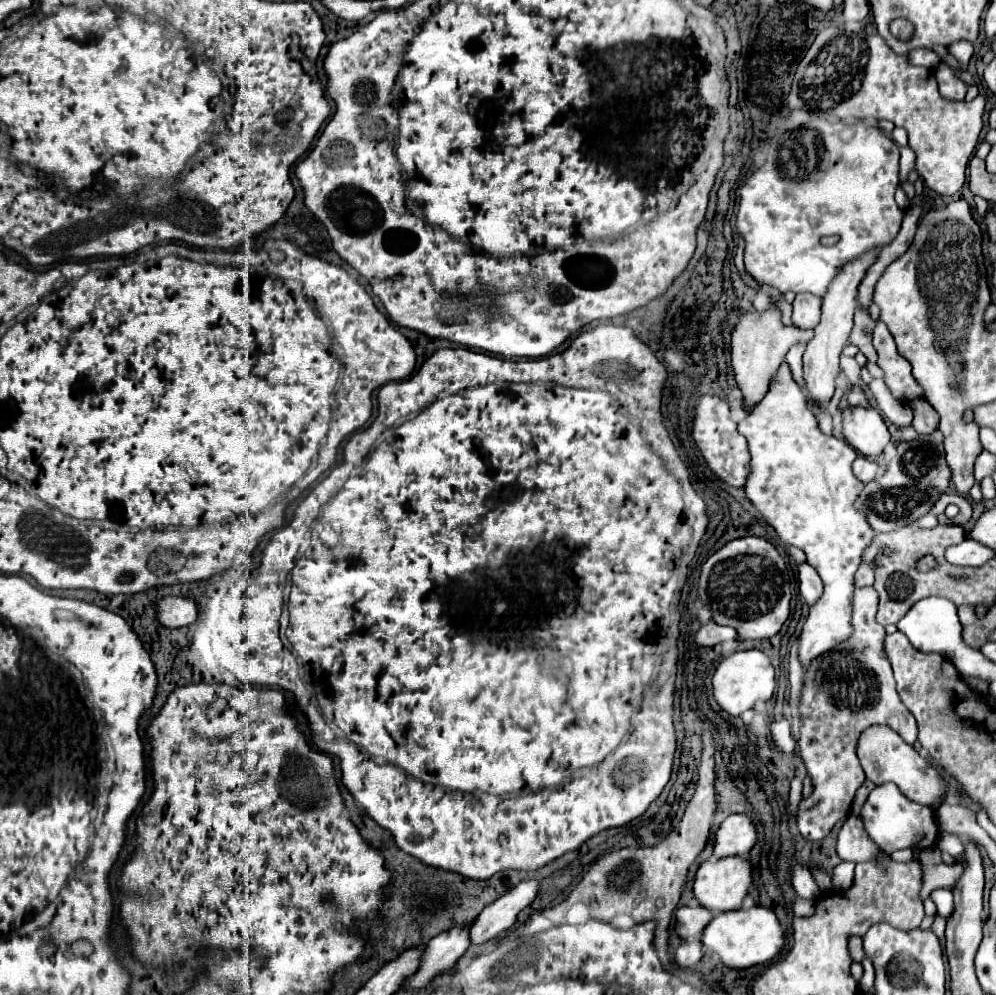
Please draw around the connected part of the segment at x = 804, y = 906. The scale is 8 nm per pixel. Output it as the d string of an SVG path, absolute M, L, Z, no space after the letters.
M798 897L798 899L794 901L794 905L792 905L792 913L794 913L794 917L812 915L812 913L814 913L814 903L810 903L810 901L806 901L806 899Z

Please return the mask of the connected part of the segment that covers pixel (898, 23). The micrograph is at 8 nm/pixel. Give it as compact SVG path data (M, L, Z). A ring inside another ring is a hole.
M895 19L890 24L890 31L895 37L908 41L914 32L914 26L906 19Z

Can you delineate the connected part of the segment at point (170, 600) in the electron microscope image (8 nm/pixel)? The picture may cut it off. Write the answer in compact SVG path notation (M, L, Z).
M162 597L154 603L156 607L156 619L160 621L162 627L170 627L170 629L178 629L184 625L190 625L196 621L198 609L196 603L188 597Z

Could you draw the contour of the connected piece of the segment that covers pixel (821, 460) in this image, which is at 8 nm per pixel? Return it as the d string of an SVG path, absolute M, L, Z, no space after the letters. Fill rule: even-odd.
M788 363L778 367L774 381L770 383L768 395L737 427L748 439L752 457L752 475L746 485L746 495L754 507L762 513L764 521L776 531L780 541L800 547L806 553L806 561L818 571L824 581L824 593L816 605L810 605L808 621L800 635L800 661L806 667L814 657L838 647L852 633L850 627L850 597L854 593L854 573L860 567L860 555L870 545L874 531L866 523L866 517L856 511L854 501L864 487L852 473L852 461L856 451L842 439L828 437L820 431L818 419L808 409L806 397L800 385L794 381Z

